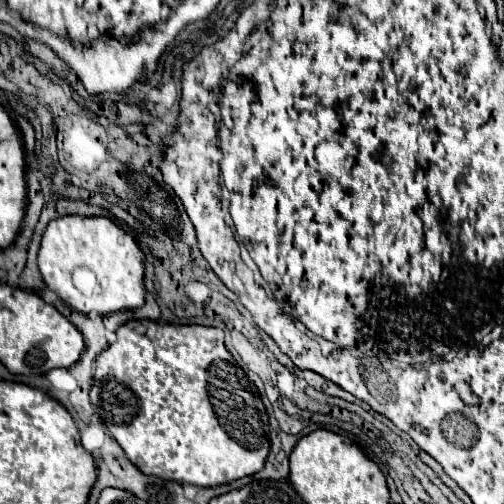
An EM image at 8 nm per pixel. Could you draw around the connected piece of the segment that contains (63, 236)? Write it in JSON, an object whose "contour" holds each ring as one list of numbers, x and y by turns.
{"contour":[[61,216,47,224,39,248,39,270,45,284,81,314,113,314,145,304,145,256,137,240,103,216]]}

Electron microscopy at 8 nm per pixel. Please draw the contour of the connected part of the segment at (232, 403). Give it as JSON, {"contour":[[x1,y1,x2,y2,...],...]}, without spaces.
{"contour":[[131,320,117,330,117,342,97,356,91,402,101,422,143,472,195,486,219,486,259,472,269,454,269,416,257,386,223,344,221,328,175,326]]}

